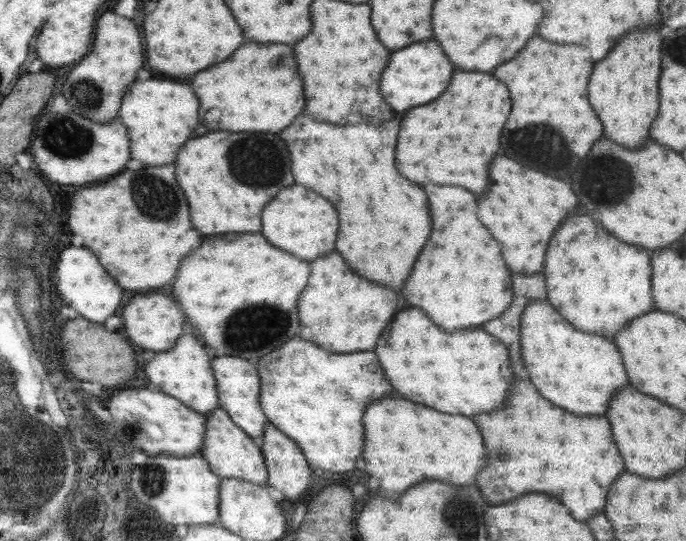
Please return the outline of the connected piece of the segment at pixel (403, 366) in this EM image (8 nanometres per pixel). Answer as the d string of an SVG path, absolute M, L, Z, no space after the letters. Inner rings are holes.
M412 307L398 310L393 322L390 323L388 338L392 340L383 338L378 340L373 351L377 353L381 367L386 368L386 376L394 380L394 390L406 396L406 400L414 401L416 404L426 404L428 408L437 409L441 413L470 418L472 414L502 408L504 402L508 402L509 392L516 380L511 367L509 349L485 329L470 327L449 333L434 324L421 308Z

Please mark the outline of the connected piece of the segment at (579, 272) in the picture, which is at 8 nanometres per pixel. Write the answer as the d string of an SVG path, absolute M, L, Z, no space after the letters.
M578 206L574 214L566 218L566 224L554 236L545 258L545 284L547 300L570 324L582 332L613 338L630 320L654 310L653 290L650 290L650 254L642 247L628 246L618 238L610 236L598 222L588 216L588 210Z

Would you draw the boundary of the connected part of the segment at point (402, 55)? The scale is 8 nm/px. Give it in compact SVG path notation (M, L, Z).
M434 40L418 42L410 48L394 52L394 60L390 60L390 68L386 68L386 80L382 80L382 92L386 92L386 100L390 100L398 112L404 112L408 108L436 100L448 88L452 72L454 66Z

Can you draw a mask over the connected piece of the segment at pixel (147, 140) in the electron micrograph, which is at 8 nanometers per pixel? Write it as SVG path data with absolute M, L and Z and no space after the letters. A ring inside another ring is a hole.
M138 80L130 92L126 92L126 104L122 104L124 124L130 124L130 132L134 132L134 160L140 160L148 166L162 166L174 162L180 144L184 144L192 128L198 126L198 98L194 100L194 92L178 82L168 80Z

